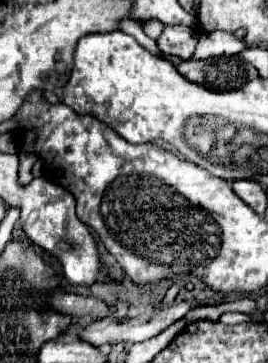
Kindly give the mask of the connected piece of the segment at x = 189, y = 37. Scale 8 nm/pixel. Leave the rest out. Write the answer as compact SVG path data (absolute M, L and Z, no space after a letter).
M165 26L157 38L157 46L165 56L179 56L189 60L195 52L199 34L189 26Z

